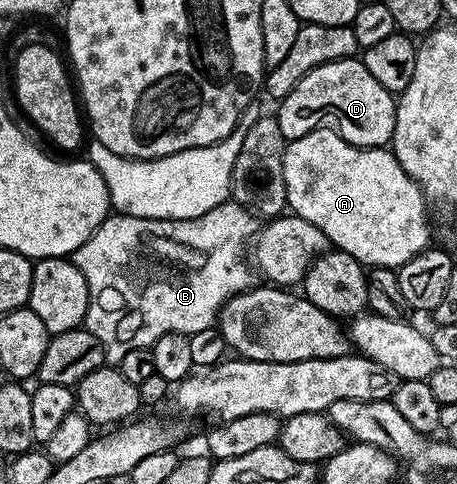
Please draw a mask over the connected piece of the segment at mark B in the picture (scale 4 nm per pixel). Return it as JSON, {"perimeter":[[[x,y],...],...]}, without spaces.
{"perimeter":[[[227,201],[216,205],[216,209],[208,209],[208,213],[204,213],[198,219],[141,219],[140,217],[132,217],[131,215],[111,214],[100,226],[90,234],[90,239],[84,241],[84,245],[80,245],[80,249],[74,252],[72,262],[78,266],[80,273],[84,273],[84,281],[88,281],[88,293],[90,294],[90,304],[86,310],[85,330],[92,332],[96,337],[96,341],[100,341],[100,345],[106,354],[106,363],[116,365],[124,357],[124,353],[128,353],[128,349],[136,349],[137,347],[153,347],[154,342],[160,337],[164,337],[164,333],[184,333],[191,336],[200,333],[200,329],[208,329],[215,326],[218,322],[218,313],[222,310],[224,304],[229,301],[233,295],[239,295],[241,291],[249,291],[255,282],[256,275],[249,266],[248,268],[242,264],[242,250],[247,250],[248,244],[253,240],[256,234],[255,216],[251,215],[245,207],[239,203]]]}

